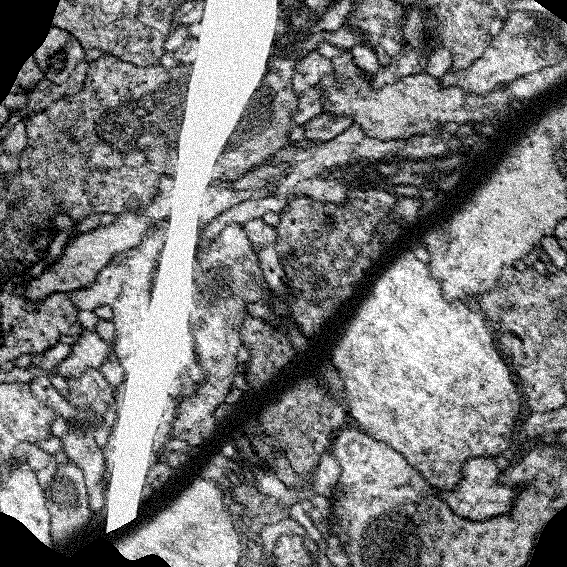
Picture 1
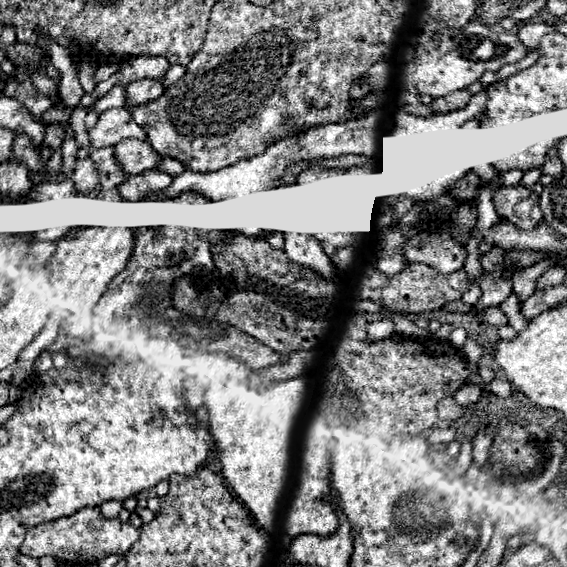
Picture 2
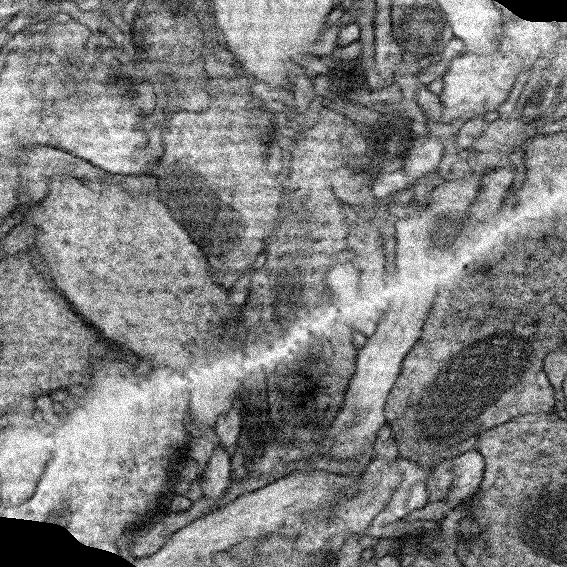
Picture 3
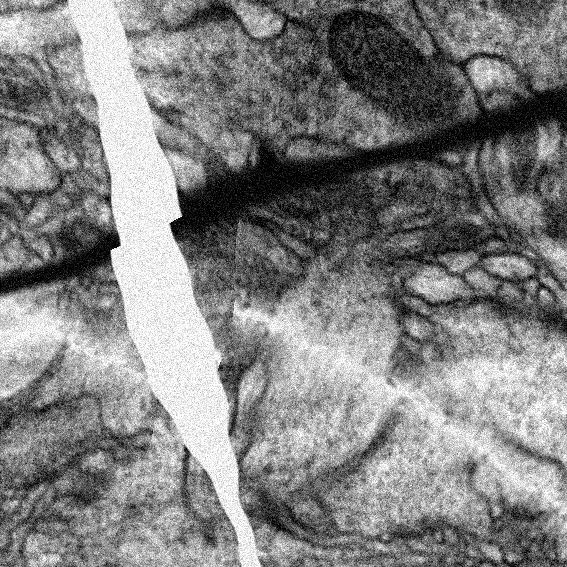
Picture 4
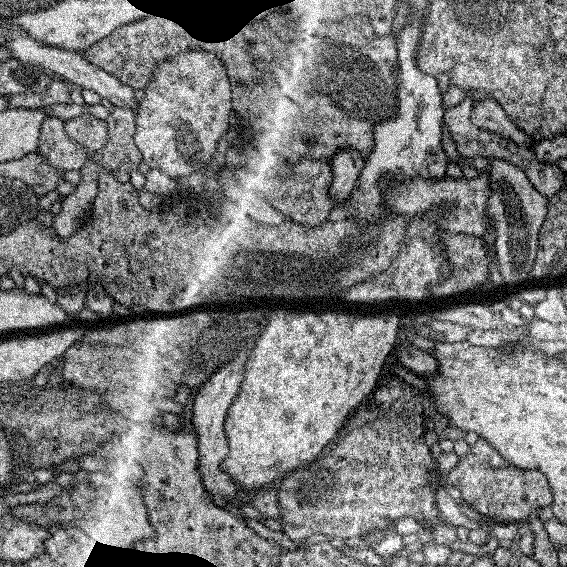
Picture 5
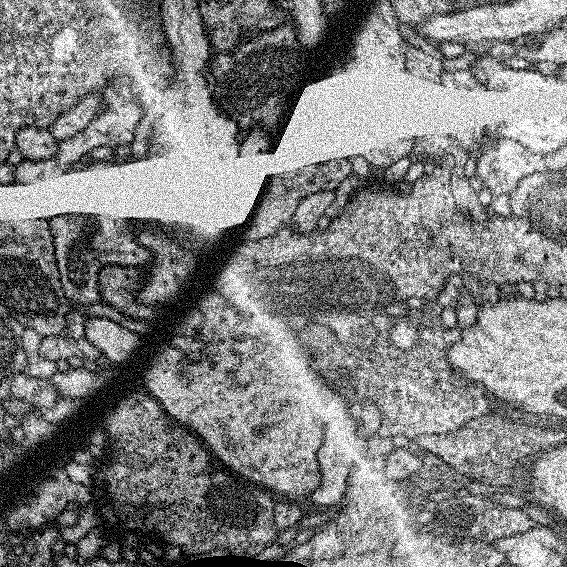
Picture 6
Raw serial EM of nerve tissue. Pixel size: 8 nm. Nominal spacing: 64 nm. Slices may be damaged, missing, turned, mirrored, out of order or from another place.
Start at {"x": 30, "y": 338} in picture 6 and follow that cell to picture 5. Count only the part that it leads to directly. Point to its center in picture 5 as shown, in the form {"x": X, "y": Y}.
{"x": 553, "y": 310}

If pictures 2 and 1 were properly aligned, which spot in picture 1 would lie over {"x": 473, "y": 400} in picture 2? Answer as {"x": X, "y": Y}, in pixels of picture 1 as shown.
{"x": 269, "y": 494}

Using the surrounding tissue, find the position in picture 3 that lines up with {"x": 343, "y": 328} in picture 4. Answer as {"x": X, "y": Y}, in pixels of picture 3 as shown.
{"x": 164, "y": 311}

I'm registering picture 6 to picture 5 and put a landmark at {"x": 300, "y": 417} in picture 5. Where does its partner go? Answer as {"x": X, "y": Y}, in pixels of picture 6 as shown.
{"x": 245, "y": 436}

